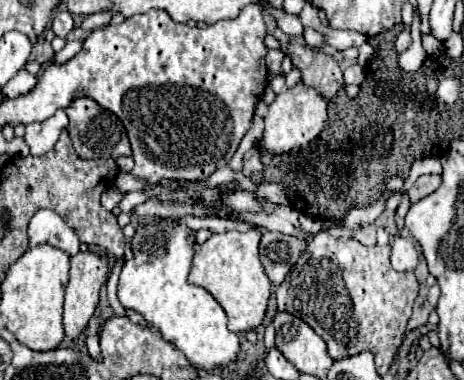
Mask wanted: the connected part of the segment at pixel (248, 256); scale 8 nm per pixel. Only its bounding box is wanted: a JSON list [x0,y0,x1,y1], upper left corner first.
[188,230,272,332]

